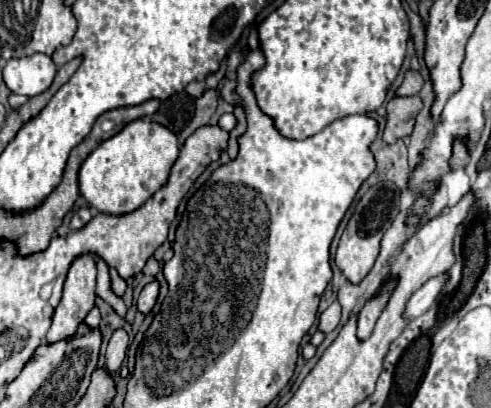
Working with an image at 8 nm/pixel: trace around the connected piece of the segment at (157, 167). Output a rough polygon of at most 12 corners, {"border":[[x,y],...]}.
{"border":[[126,124],[80,168],[80,194],[122,216],[160,190],[178,140]]}

